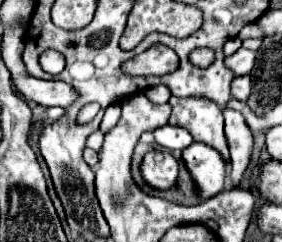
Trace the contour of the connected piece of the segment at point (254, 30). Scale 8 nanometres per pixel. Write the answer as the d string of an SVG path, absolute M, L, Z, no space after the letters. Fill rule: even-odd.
M252 22L252 24L246 24L242 30L240 30L240 34L238 34L238 38L240 40L246 40L246 38L264 38L266 34L260 30L260 26L256 24L256 22Z

